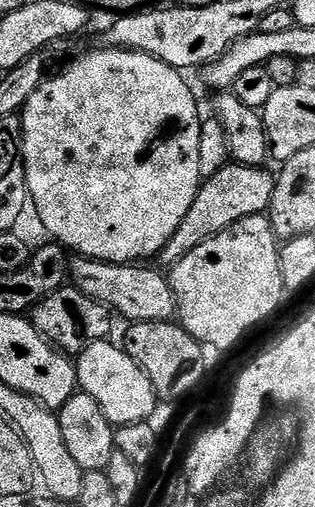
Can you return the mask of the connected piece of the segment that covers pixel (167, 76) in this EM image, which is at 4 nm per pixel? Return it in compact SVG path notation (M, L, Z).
M99 48L81 56L77 62L69 61L68 70L61 72L57 78L49 77L40 83L40 87L30 96L22 111L22 129L24 132L24 171L28 181L28 196L31 209L36 209L44 230L49 239L55 240L65 250L81 258L90 258L94 262L118 262L121 264L140 264L145 260L155 259L160 251L166 248L170 236L178 232L178 224L182 224L186 212L190 212L190 204L194 204L194 196L200 191L200 169L198 168L198 136L202 113L196 107L196 98L190 87L184 83L185 75L166 65L149 54L137 50L118 50L115 48Z

